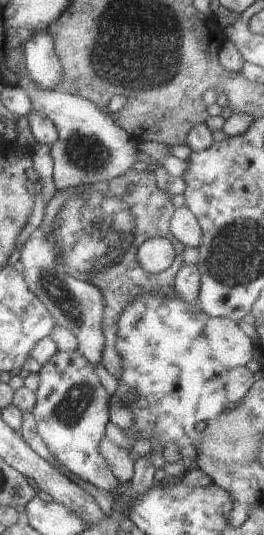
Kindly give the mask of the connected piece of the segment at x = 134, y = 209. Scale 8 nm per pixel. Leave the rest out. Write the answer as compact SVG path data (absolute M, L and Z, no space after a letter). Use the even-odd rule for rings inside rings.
M130 170L128 174L110 182L94 182L56 192L54 200L46 206L43 233L51 234L58 244L61 262L80 274L88 282L100 286L106 296L104 328L108 336L105 368L119 381L124 376L124 356L118 350L120 321L124 310L146 292L154 292L162 298L178 298L177 278L184 268L186 244L172 230L172 218L177 206L173 194L160 188L156 174L148 171ZM166 237L176 245L178 258L170 270L162 274L150 274L140 262L142 245L151 238Z

